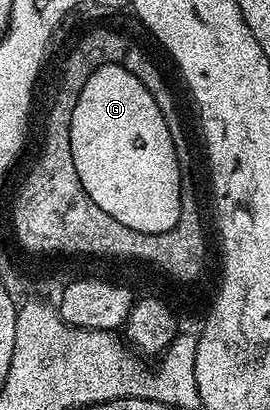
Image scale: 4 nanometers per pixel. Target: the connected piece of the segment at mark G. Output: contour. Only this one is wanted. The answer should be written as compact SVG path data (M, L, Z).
M106 63L93 72L85 81L85 85L77 97L77 105L73 109L71 118L73 165L77 165L77 177L81 177L81 185L85 189L85 193L89 193L93 205L101 205L101 209L105 209L105 213L109 213L109 217L113 217L113 221L121 221L121 225L142 235L163 235L167 231L172 231L179 224L179 218L183 216L185 202L183 175L179 172L179 155L175 152L175 139L171 136L171 131L173 131L172 124L167 123L165 117L161 117L161 109L157 105L157 101L153 101L153 93L149 93L149 89L145 89L141 80L132 71L122 67L120 63Z

